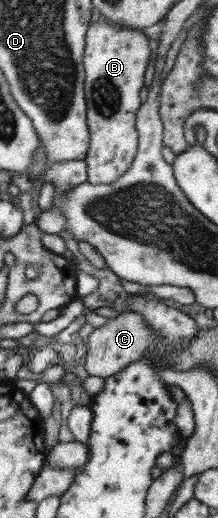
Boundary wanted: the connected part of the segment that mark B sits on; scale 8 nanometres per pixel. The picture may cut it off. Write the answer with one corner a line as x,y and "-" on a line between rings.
105,23
88,24
84,37
82,66
84,69
84,98
86,105
86,124
89,130
88,150
83,161
86,163
86,183
90,185
109,185
125,174
137,151
136,111
141,99
139,91
143,87
143,75
149,59
148,37
140,30
109,27

